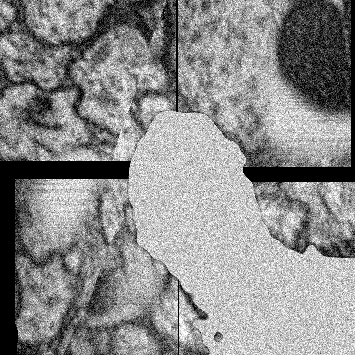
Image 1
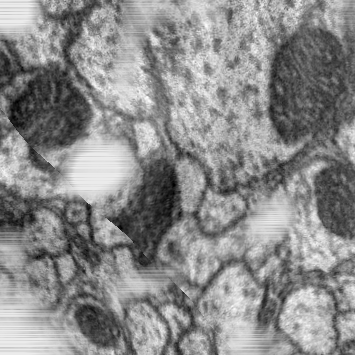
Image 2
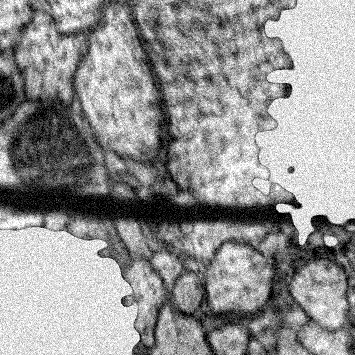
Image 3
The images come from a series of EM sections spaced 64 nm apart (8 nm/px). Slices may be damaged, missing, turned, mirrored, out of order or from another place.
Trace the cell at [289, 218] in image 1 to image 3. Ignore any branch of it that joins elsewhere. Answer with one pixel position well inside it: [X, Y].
[199, 240]

